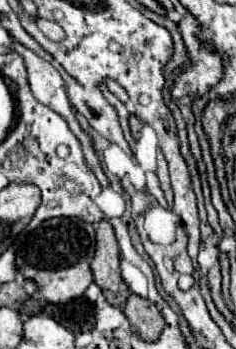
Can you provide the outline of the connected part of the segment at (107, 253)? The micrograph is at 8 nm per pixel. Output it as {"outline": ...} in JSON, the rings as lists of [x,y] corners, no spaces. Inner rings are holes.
{"outline":[[[101,220],[97,224],[97,248],[95,248],[95,258],[91,260],[91,270],[95,284],[103,290],[105,300],[111,306],[123,308],[125,300],[129,298],[129,288],[125,286],[119,272],[117,240],[107,220]]]}

